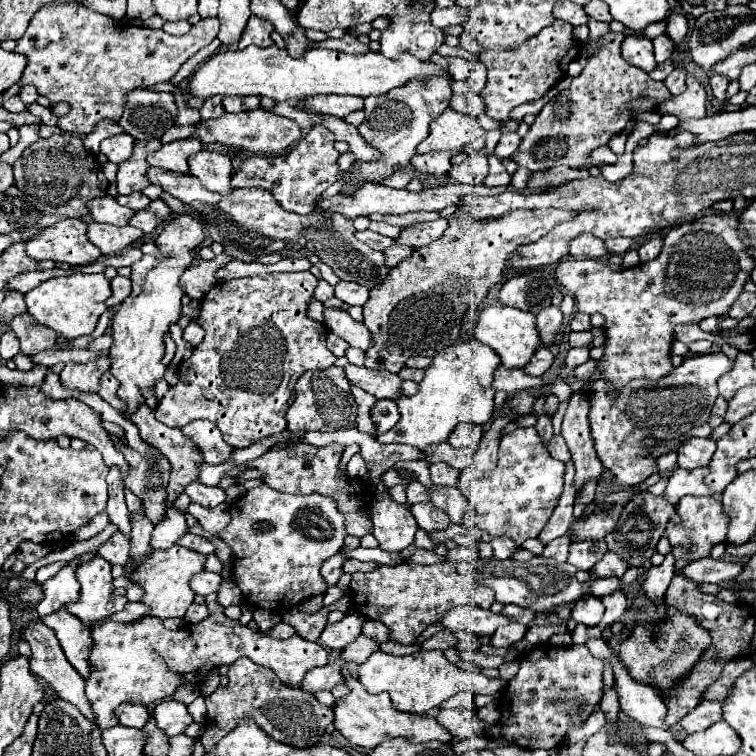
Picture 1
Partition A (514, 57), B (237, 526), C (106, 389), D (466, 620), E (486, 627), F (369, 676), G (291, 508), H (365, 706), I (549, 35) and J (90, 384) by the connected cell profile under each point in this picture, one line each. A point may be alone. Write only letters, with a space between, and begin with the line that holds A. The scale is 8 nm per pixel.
A I
B G
C
D E
F
H
J

